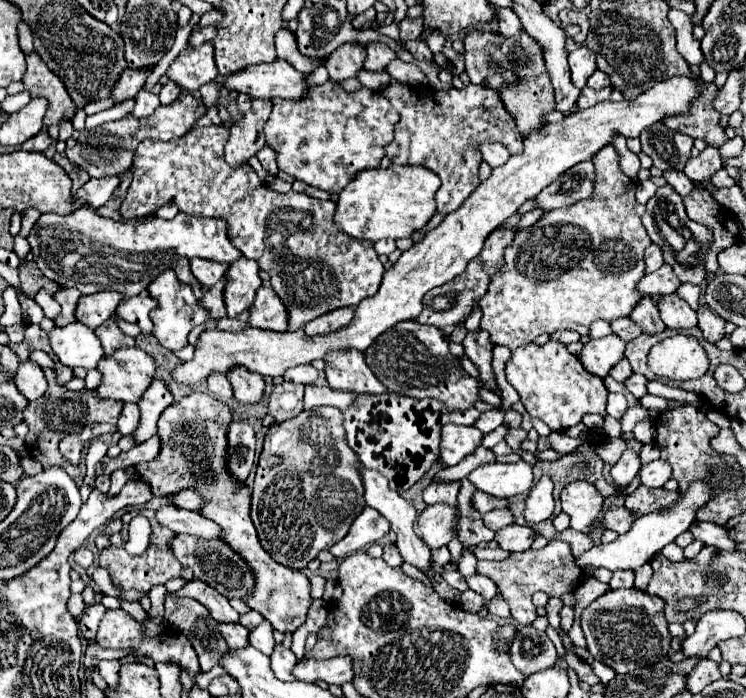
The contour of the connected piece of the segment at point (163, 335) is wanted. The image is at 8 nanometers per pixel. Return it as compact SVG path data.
M174 270L164 272L162 276L158 276L158 280L154 280L150 284L148 292L150 292L150 296L154 296L160 302L160 306L154 310L154 338L172 352L186 348L190 330L194 326L204 324L204 322L210 320L210 312L196 300L192 288L176 278Z

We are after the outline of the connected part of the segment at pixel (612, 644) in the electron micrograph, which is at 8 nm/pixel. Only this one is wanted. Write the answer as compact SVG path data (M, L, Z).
M610 590L594 600L582 614L582 630L586 634L588 652L614 668L618 674L628 674L634 668L656 664L670 652L672 636L666 626L664 606L658 596L650 596L642 590Z

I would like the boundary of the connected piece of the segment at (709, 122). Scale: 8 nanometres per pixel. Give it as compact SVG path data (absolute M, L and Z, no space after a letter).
M702 80L700 84L702 84L700 96L690 104L692 106L690 112L680 114L680 116L668 116L662 120L662 124L666 124L668 128L676 132L688 134L692 138L702 138L710 146L720 148L730 138L726 136L726 130L720 126L720 112L712 108L712 102L718 94L718 86L702 82Z

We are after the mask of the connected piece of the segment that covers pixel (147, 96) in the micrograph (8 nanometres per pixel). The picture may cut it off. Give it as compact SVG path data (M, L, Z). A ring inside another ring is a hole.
M140 90L136 94L136 106L134 106L132 116L134 118L148 118L158 106L160 106L160 100L158 100L156 94L146 92L146 90Z

